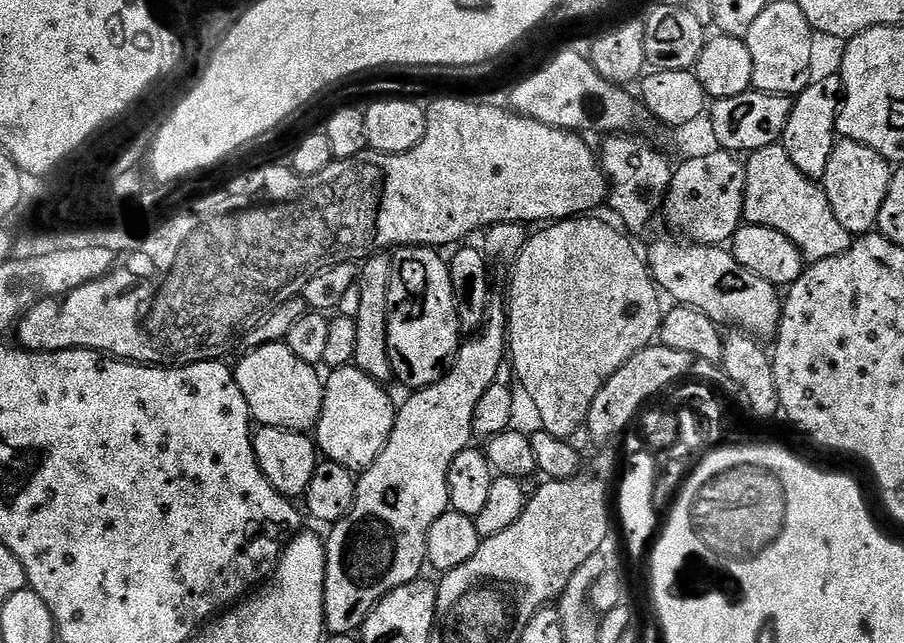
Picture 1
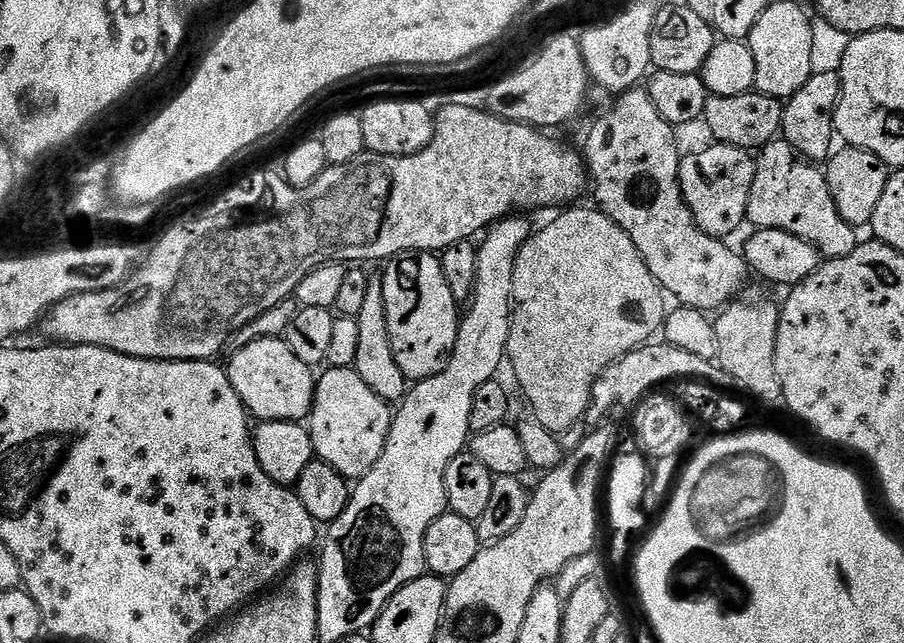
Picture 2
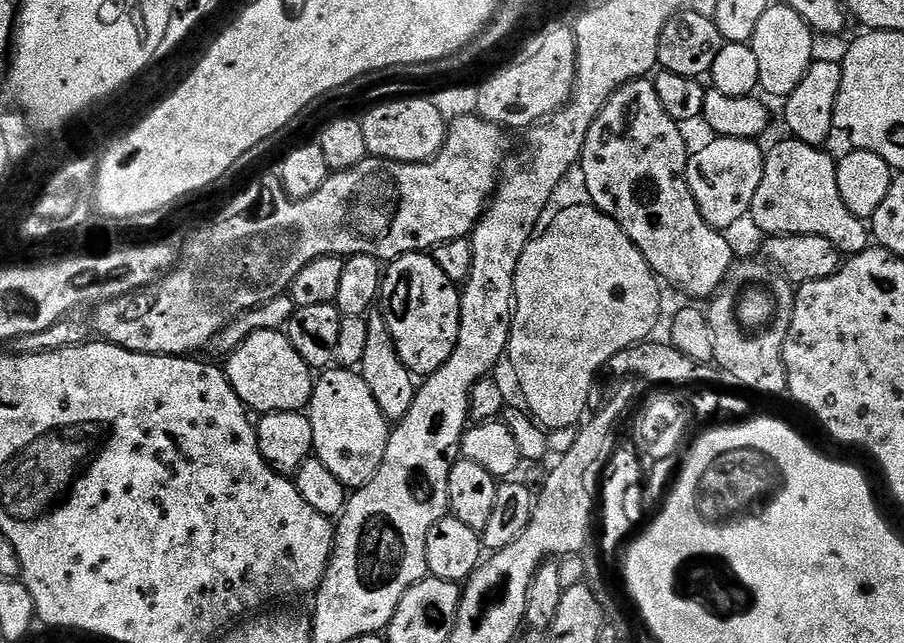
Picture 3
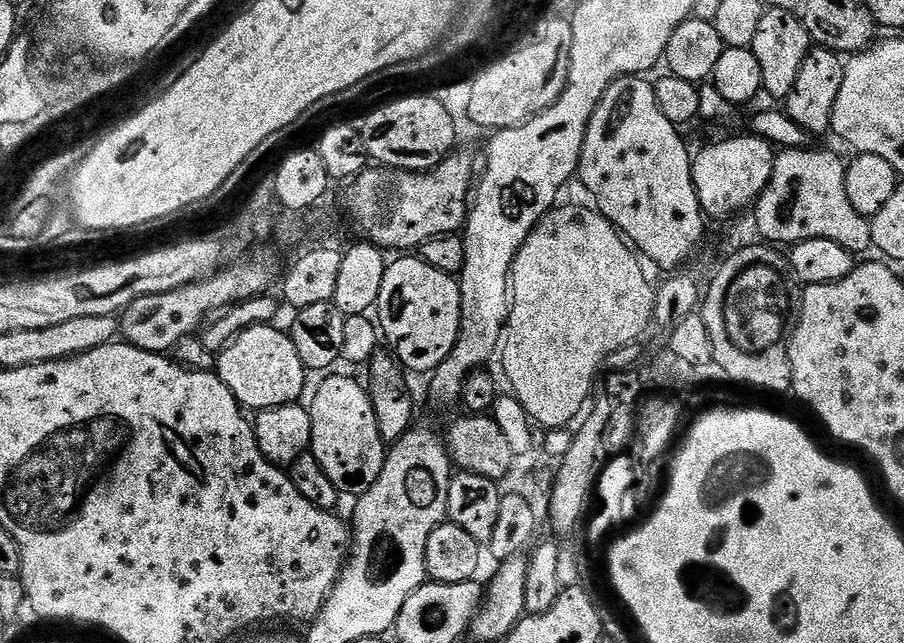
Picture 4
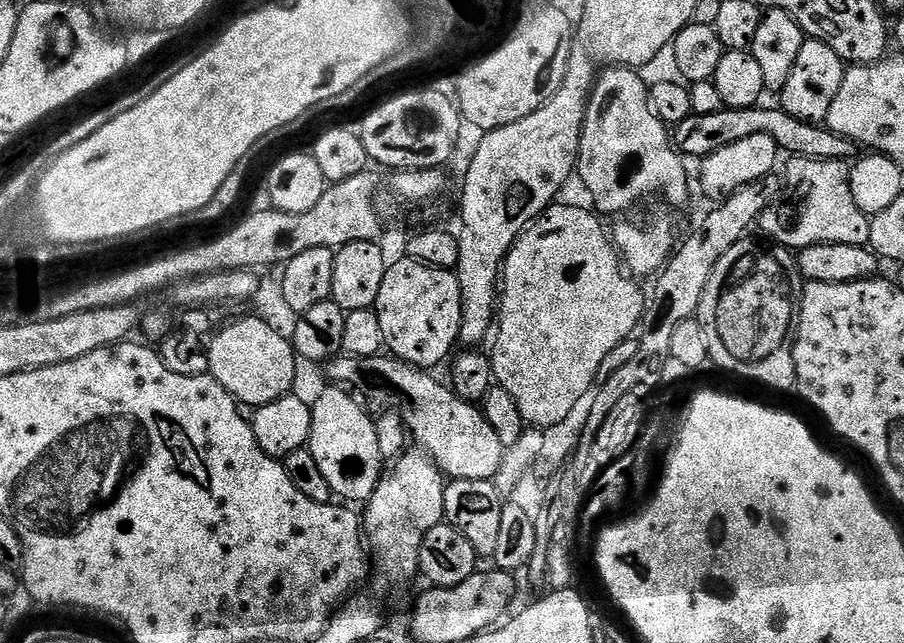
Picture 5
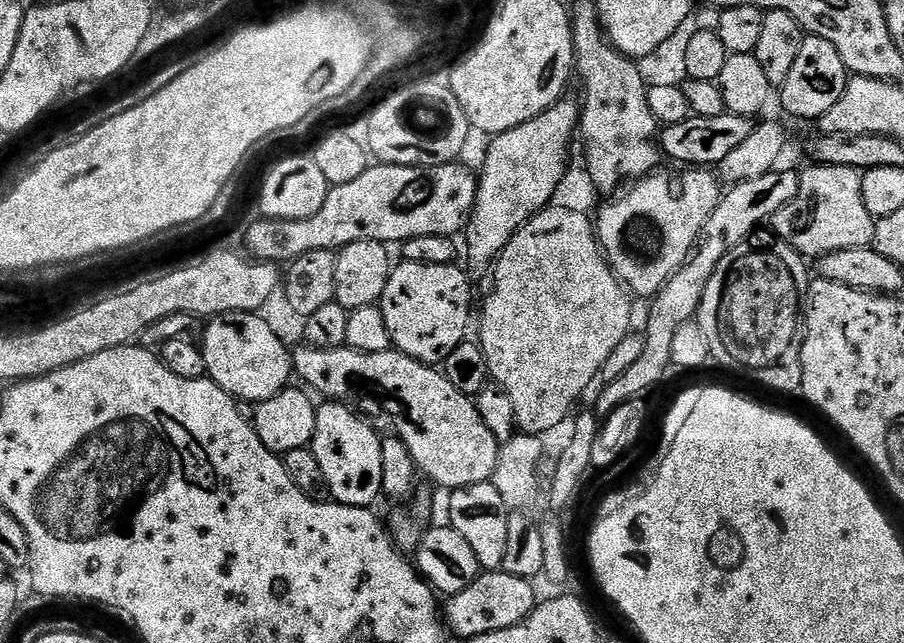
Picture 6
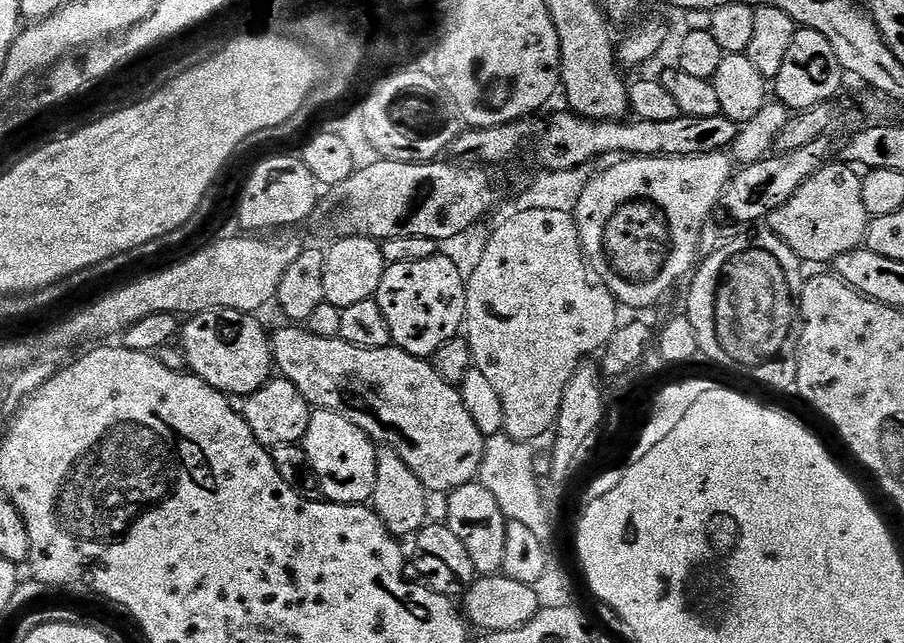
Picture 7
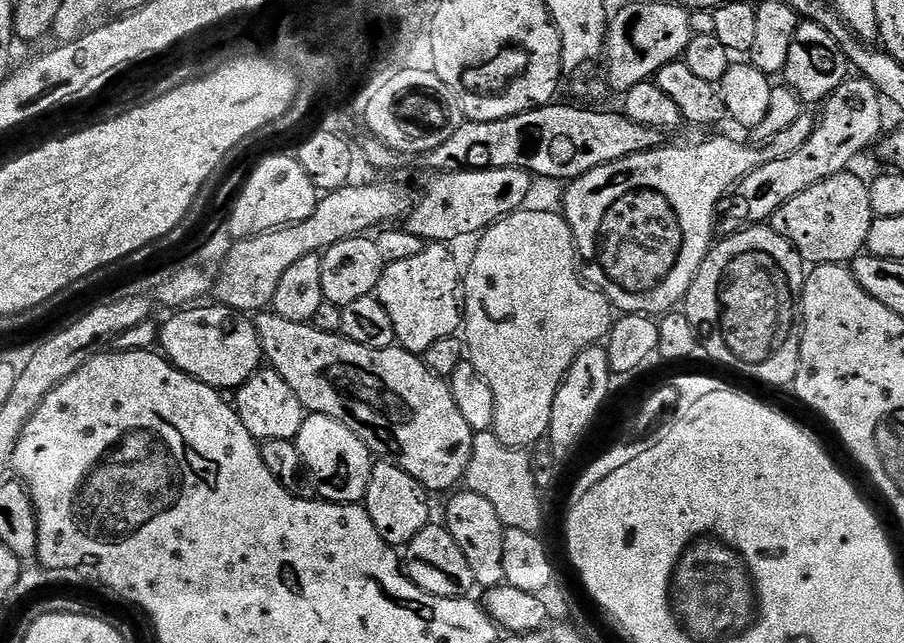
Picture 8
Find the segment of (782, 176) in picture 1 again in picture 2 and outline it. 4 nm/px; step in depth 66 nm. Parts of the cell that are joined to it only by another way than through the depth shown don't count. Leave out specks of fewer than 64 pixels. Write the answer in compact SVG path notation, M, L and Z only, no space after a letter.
M777 138L759 149L756 156L754 186L750 186L748 203L749 225L757 229L786 230L794 238L810 242L820 252L821 257L835 258L845 256L856 249L857 229L838 214L834 198L830 194L827 175L820 172L815 163L809 162L790 146L787 140Z

